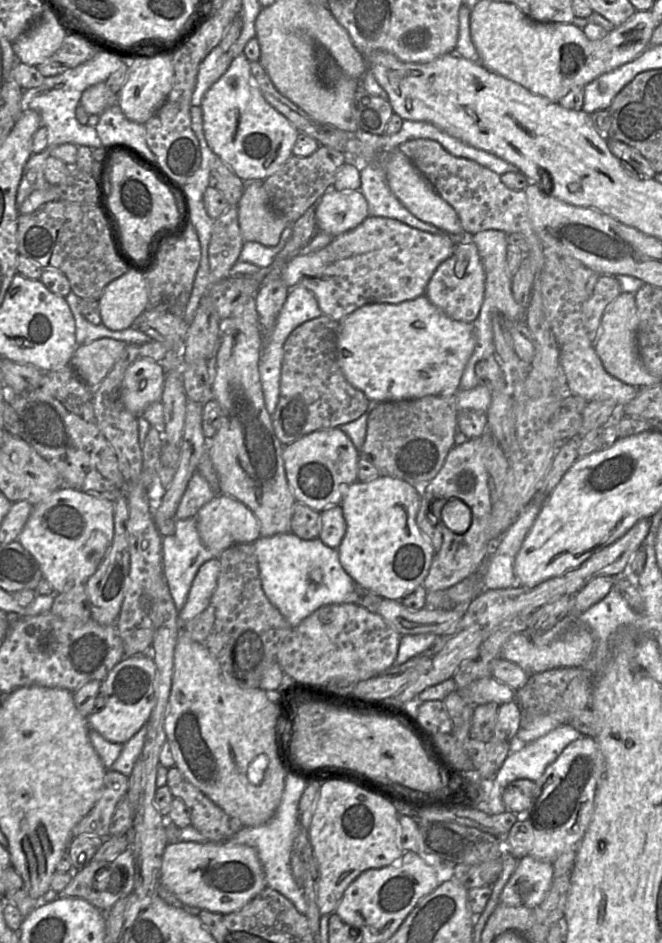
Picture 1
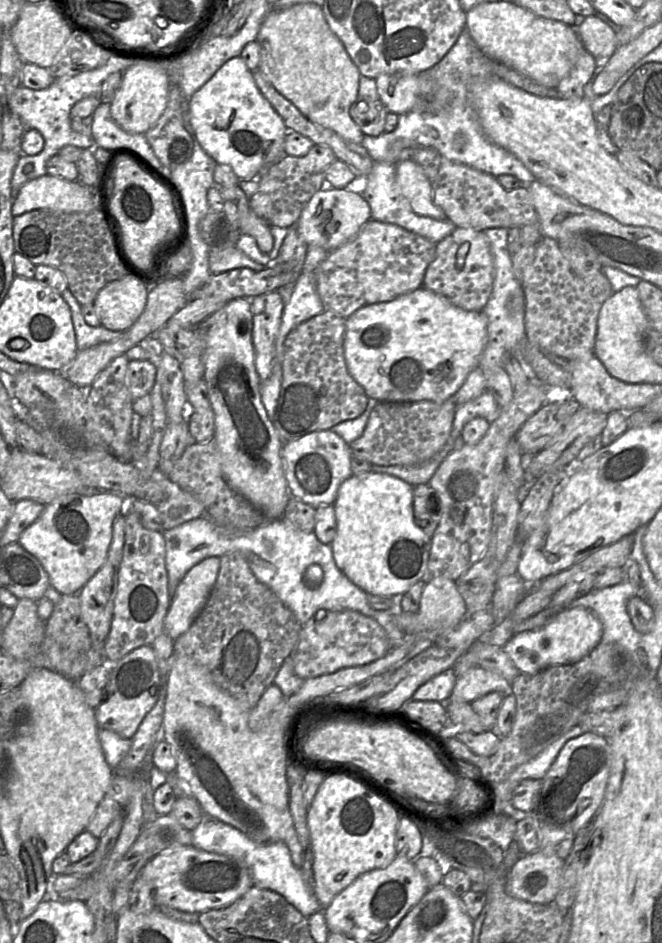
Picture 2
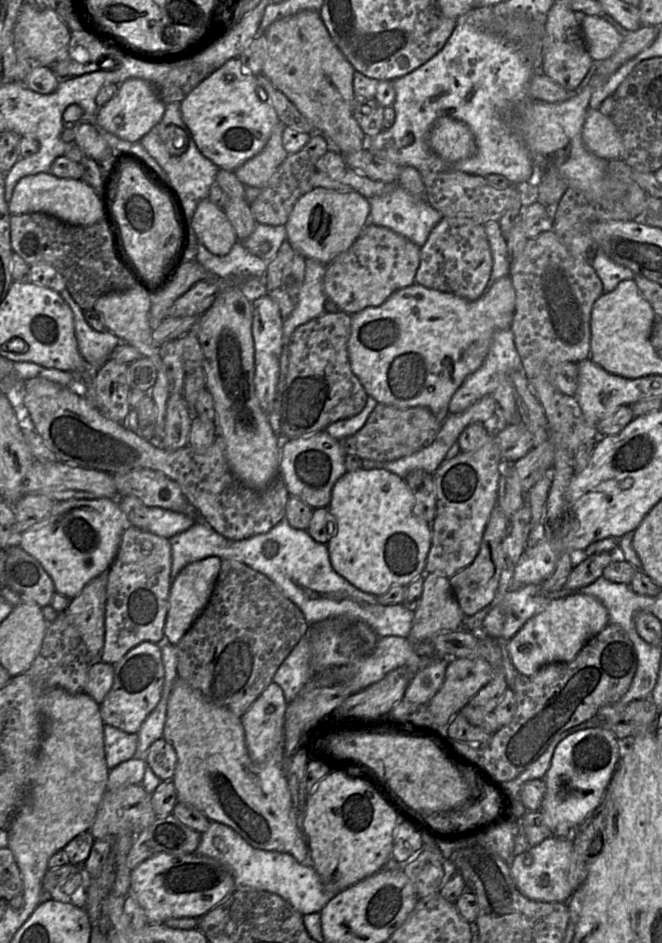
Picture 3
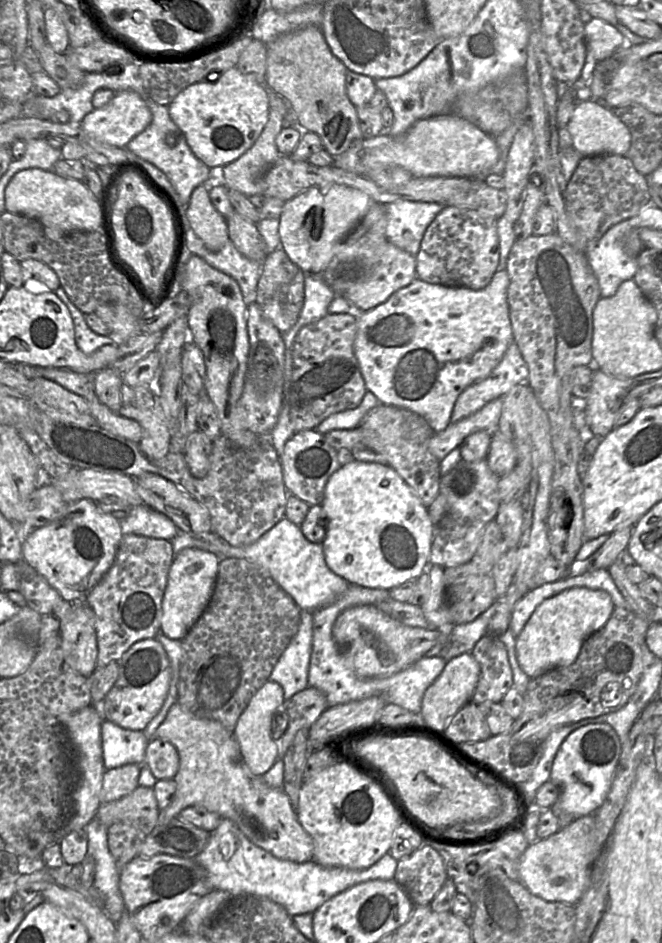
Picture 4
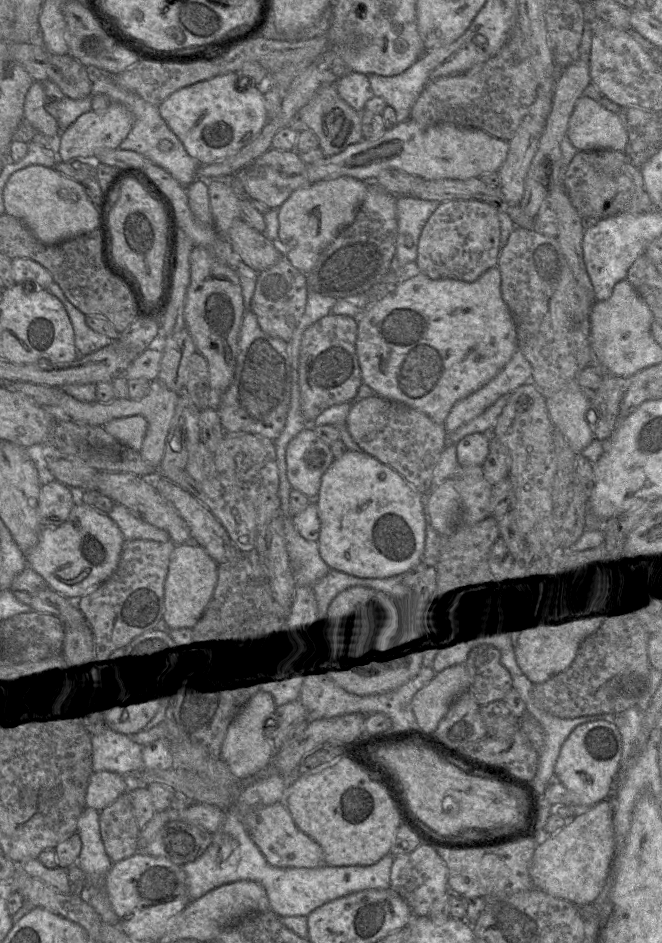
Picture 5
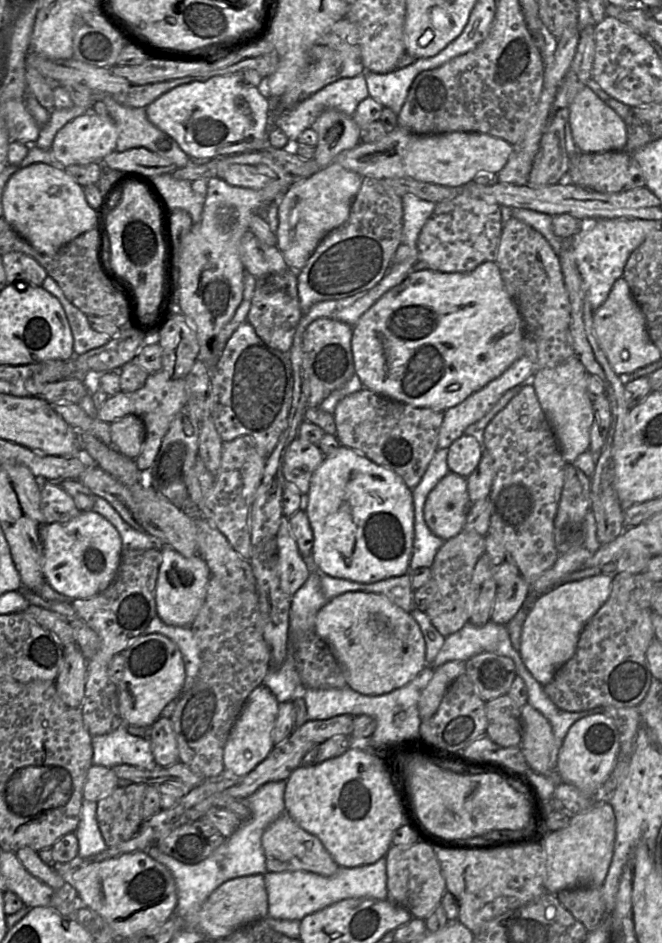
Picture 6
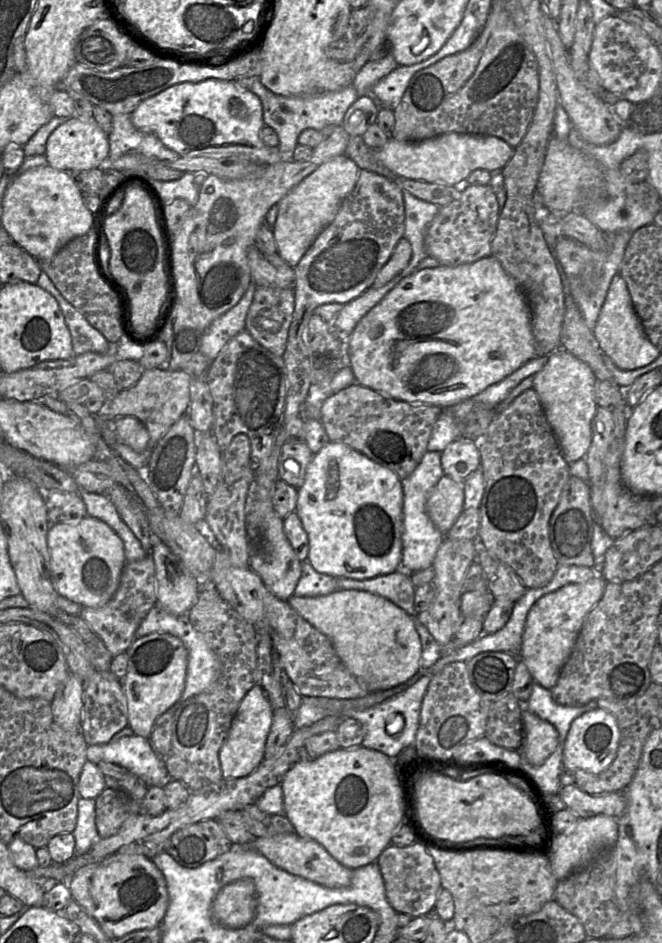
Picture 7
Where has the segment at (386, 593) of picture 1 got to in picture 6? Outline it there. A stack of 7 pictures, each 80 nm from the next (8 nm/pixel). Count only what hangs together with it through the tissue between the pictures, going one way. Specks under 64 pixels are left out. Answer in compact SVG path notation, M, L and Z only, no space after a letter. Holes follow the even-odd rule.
M345 446L326 456L315 470L303 508L313 531L311 563L321 574L358 583L373 583L407 574L414 541L412 489L394 472Z

